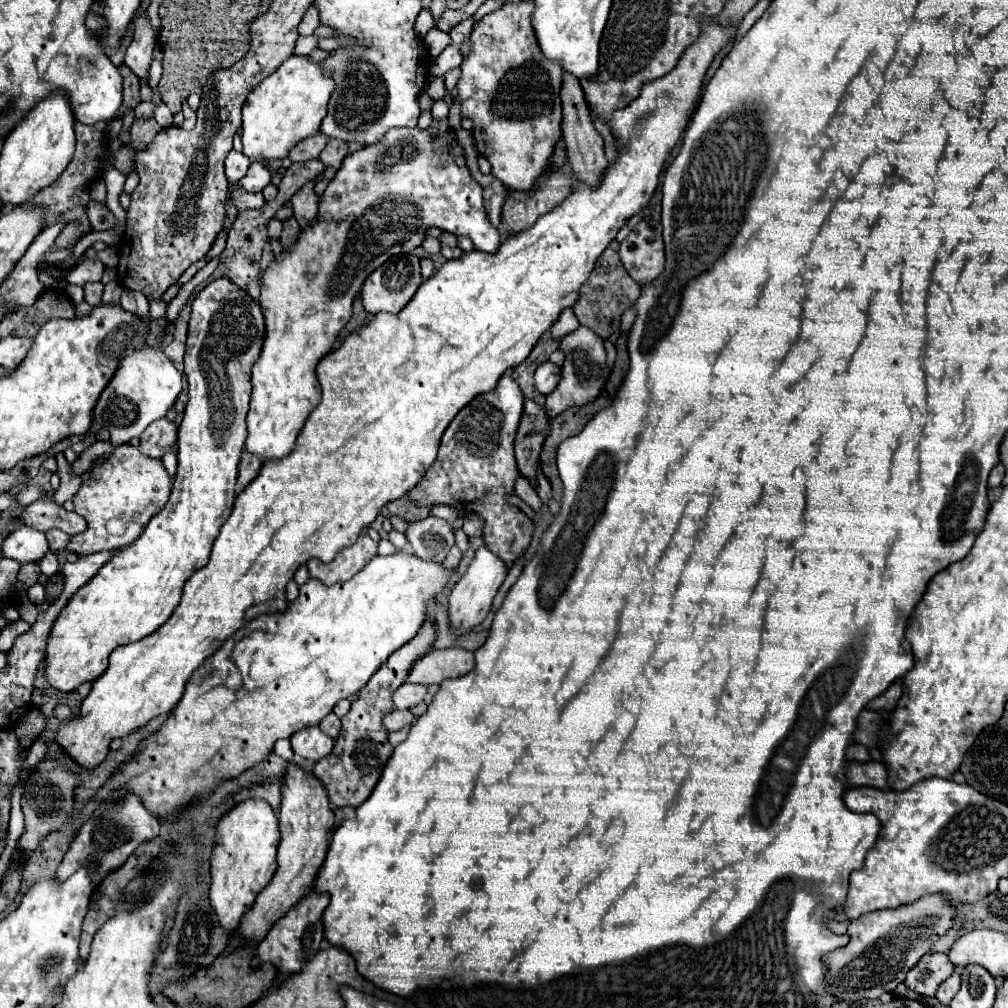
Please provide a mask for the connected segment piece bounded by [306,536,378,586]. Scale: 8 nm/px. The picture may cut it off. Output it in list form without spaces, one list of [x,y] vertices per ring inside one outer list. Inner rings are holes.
[[[360,536],[356,544],[344,548],[330,564],[322,564],[320,560],[310,560],[306,564],[308,574],[310,578],[326,582],[326,586],[332,586],[360,572],[372,560],[372,556],[376,556],[376,548],[378,544],[370,536]]]

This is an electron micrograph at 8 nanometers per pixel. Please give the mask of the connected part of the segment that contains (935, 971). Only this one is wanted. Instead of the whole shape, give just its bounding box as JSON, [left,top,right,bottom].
[904,954,954,996]

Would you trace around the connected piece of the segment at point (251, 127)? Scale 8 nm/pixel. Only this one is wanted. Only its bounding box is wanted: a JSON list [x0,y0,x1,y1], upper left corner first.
[242,56,334,162]

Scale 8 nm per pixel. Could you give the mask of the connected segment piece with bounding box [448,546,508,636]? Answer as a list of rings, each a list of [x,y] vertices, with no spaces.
[[[482,546],[474,554],[474,560],[470,562],[468,572],[460,578],[460,582],[454,586],[454,590],[448,598],[448,622],[450,622],[450,628],[454,630],[454,634],[458,634],[458,636],[468,634],[474,626],[484,622],[484,618],[488,616],[488,612],[492,608],[492,600],[494,600],[500,584],[504,582],[506,574],[508,574],[508,568],[504,566],[504,562],[500,562],[500,558],[494,556],[486,546]]]

